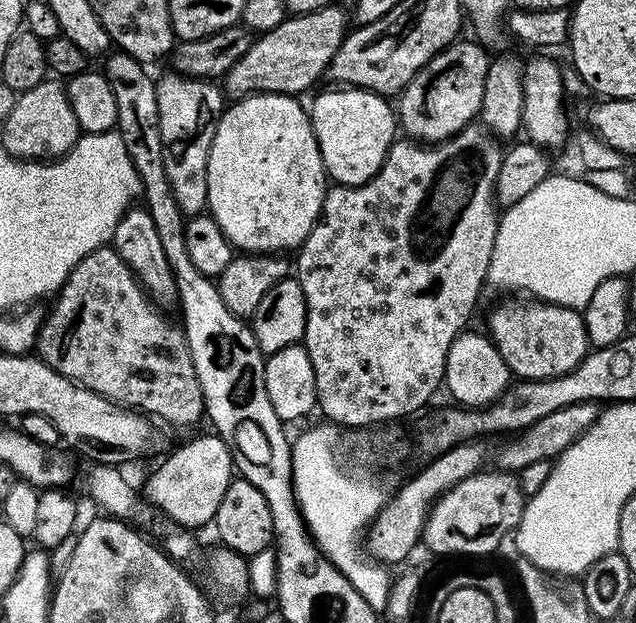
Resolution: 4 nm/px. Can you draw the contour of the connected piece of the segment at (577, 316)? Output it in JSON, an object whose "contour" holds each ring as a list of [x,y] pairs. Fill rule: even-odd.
{"contour":[[[512,300],[498,305],[488,318],[487,331],[517,379],[550,379],[565,375],[590,352],[583,313],[541,300]]]}

